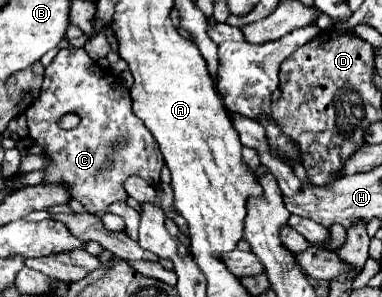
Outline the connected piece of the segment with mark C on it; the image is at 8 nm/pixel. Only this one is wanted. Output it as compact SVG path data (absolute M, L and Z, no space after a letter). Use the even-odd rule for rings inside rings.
M68 47L58 51L46 67L38 99L34 99L24 115L28 119L28 137L50 159L50 165L42 169L42 183L62 183L70 197L80 201L88 213L96 215L106 211L114 201L126 201L124 181L130 175L142 177L152 187L160 185L164 157L156 139L134 115L128 89L122 81L92 61L84 49ZM66 113L80 117L80 123L70 131L58 127L60 117Z

